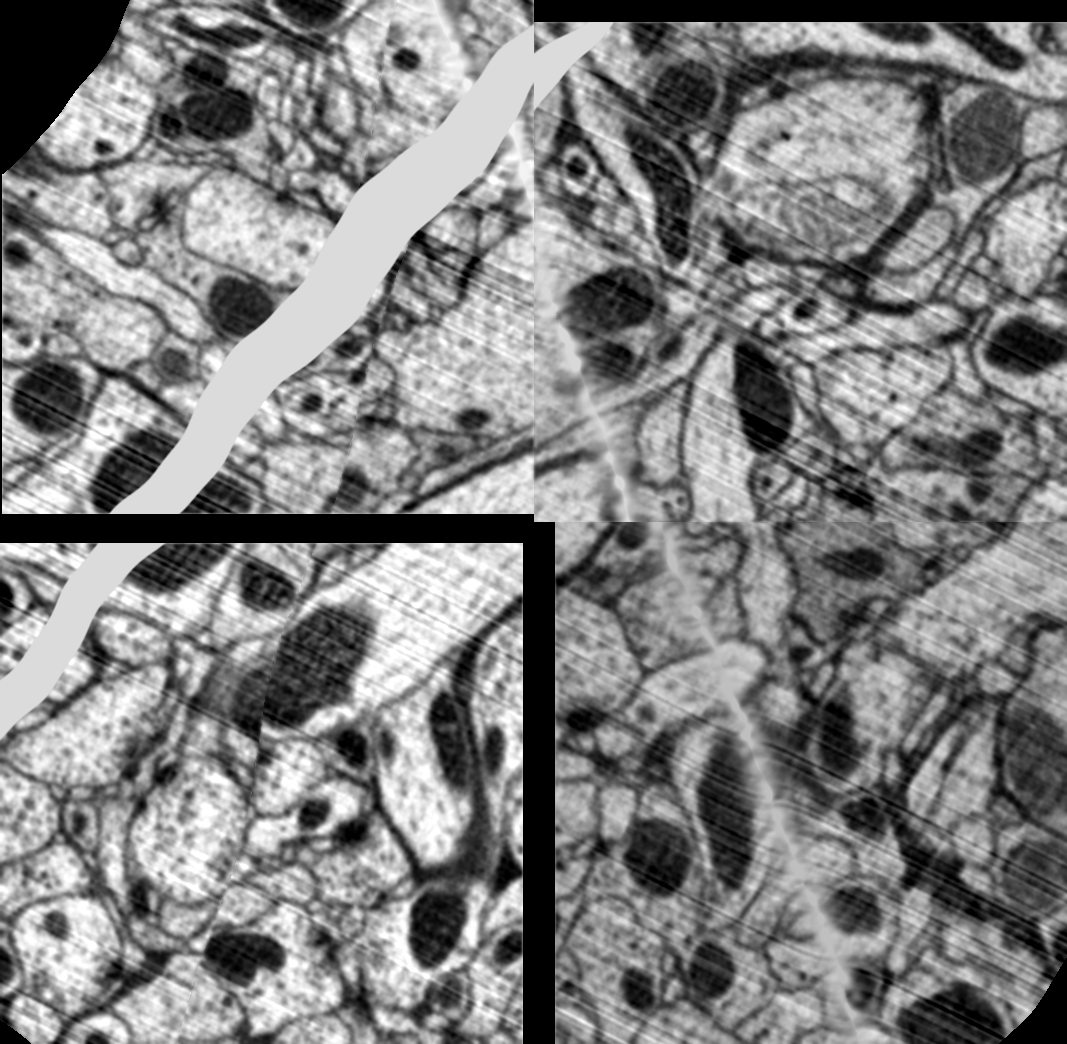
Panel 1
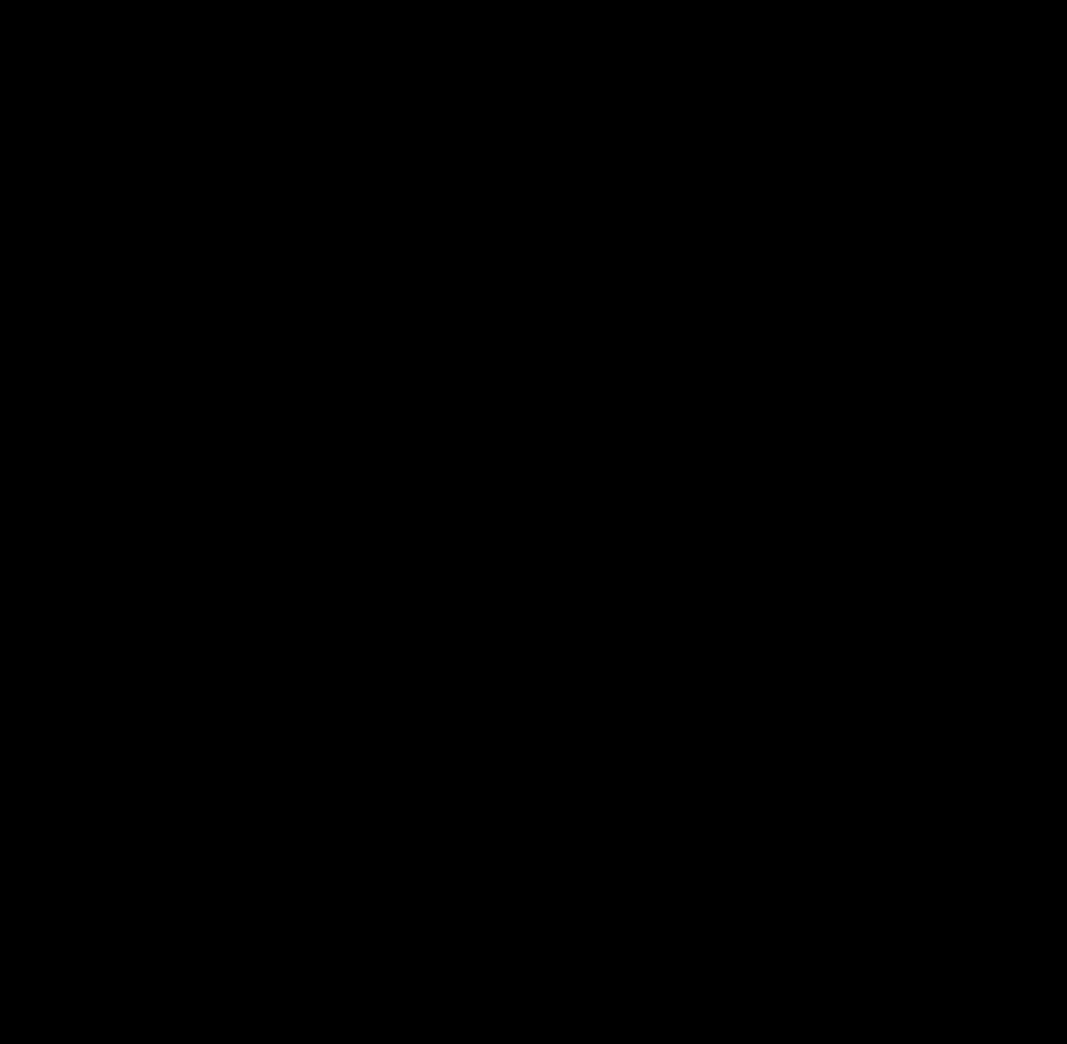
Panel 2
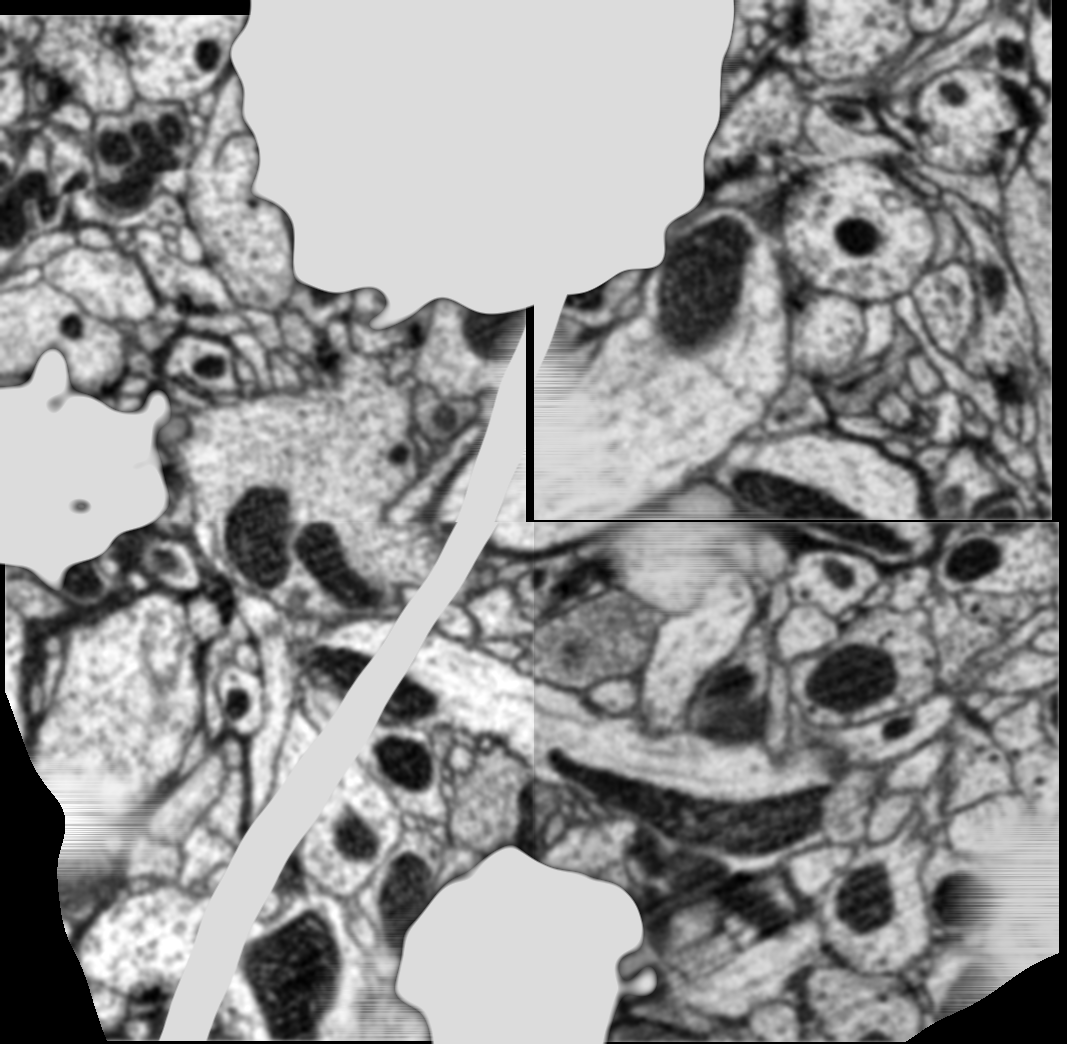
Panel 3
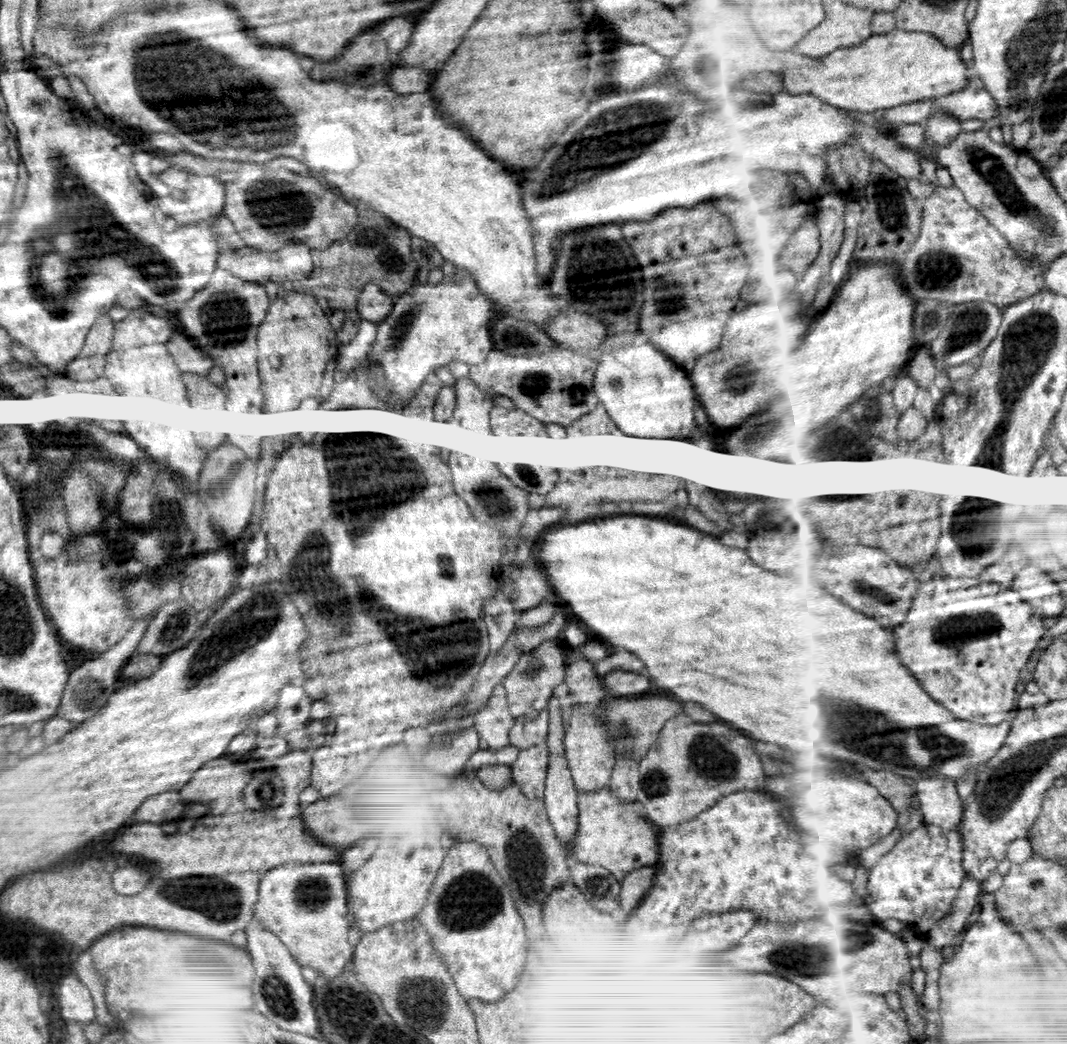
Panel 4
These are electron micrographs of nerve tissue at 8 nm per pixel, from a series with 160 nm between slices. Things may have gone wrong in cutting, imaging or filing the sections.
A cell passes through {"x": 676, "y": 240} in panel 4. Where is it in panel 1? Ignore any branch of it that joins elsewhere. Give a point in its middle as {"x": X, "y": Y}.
{"x": 615, "y": 805}

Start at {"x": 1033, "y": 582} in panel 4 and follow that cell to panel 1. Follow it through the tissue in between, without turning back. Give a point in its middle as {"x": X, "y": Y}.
{"x": 177, "y": 922}

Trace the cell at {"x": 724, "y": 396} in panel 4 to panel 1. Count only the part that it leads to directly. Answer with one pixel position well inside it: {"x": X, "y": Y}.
{"x": 567, "y": 812}

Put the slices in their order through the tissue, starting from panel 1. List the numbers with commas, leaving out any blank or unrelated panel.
1, 3, 4

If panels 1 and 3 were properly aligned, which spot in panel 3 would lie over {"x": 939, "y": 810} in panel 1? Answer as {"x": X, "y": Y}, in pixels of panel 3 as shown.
{"x": 735, "y": 967}

